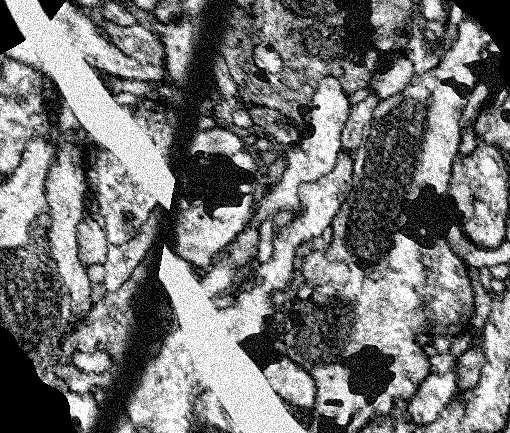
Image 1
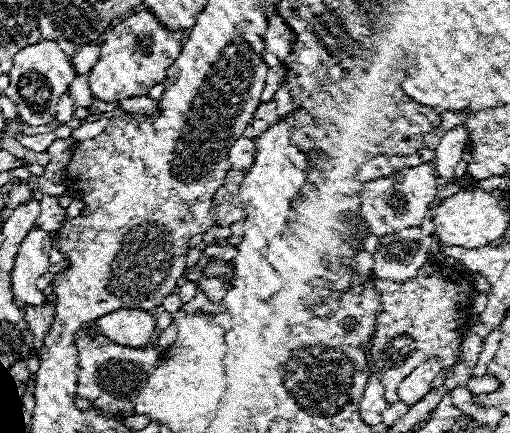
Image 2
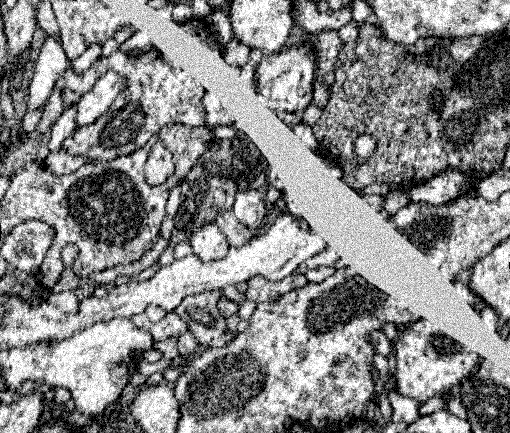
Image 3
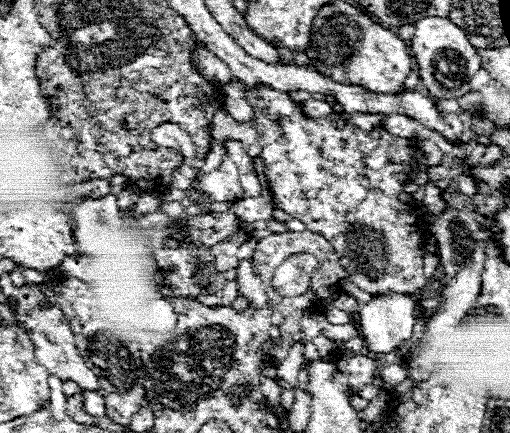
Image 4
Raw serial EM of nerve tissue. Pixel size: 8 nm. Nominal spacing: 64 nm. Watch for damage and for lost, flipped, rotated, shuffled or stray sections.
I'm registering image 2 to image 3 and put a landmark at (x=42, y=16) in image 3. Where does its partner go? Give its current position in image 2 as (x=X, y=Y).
(x=509, y=425)

